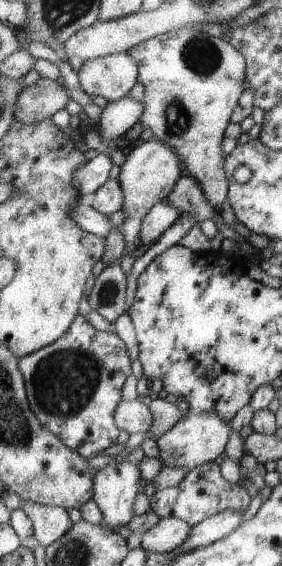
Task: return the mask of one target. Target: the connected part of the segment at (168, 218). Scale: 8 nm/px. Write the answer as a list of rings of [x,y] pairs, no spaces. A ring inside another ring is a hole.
[[[166,200],[159,201],[143,221],[141,232],[143,246],[139,248],[143,251],[156,243],[163,233],[177,222],[180,215],[181,212],[176,206],[167,203]]]

